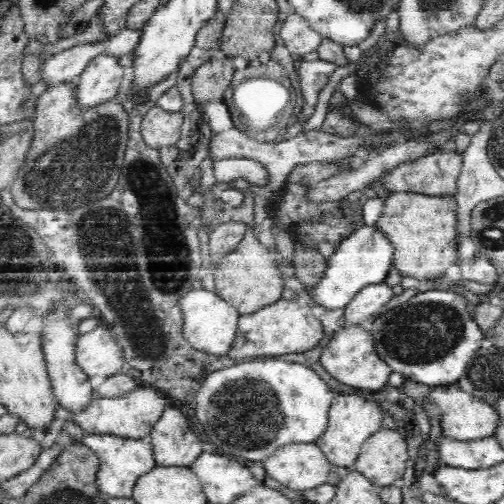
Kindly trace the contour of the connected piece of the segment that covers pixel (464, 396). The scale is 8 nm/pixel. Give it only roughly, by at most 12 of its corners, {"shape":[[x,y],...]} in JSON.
{"shape":[[457,384],[431,387],[425,408],[449,439],[492,437],[494,405]]}

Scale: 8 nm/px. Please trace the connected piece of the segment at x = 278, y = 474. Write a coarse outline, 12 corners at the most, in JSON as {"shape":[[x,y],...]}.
{"shape":[[315,442],[277,448],[266,475],[288,492],[327,483],[333,467]]}

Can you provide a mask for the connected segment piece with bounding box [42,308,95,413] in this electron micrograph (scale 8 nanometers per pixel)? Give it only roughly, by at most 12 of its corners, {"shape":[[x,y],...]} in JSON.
{"shape":[[66,310],[44,318],[46,365],[57,404],[72,413],[95,397],[75,360]]}

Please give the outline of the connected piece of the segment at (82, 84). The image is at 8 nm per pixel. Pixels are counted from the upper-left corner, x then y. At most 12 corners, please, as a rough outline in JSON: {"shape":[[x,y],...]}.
{"shape":[[94,57],[75,79],[86,108],[114,100],[124,82],[118,57]]}

